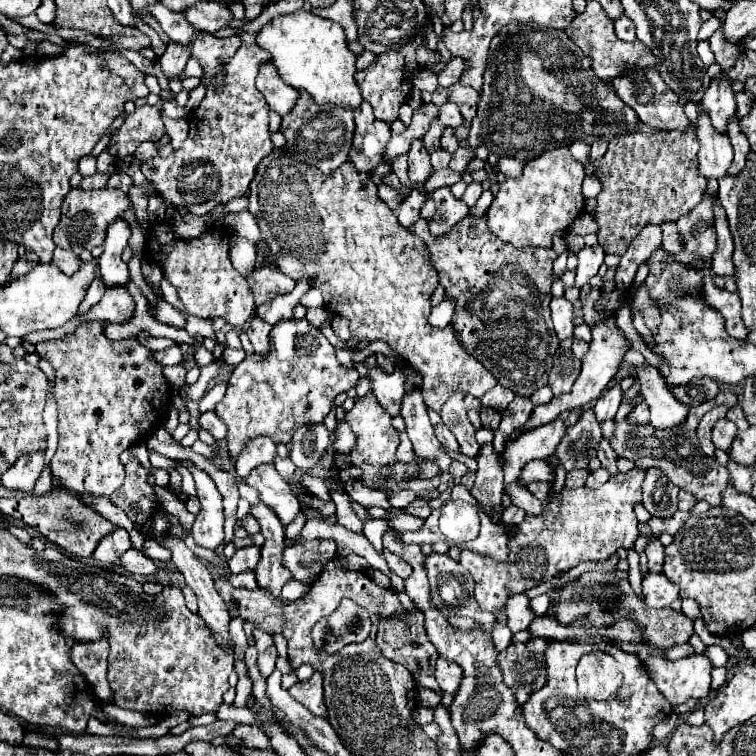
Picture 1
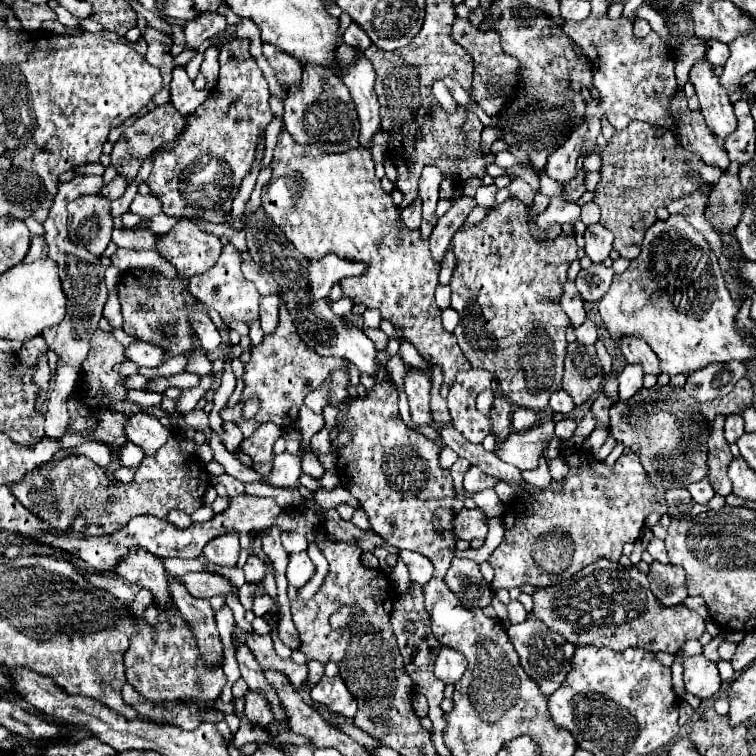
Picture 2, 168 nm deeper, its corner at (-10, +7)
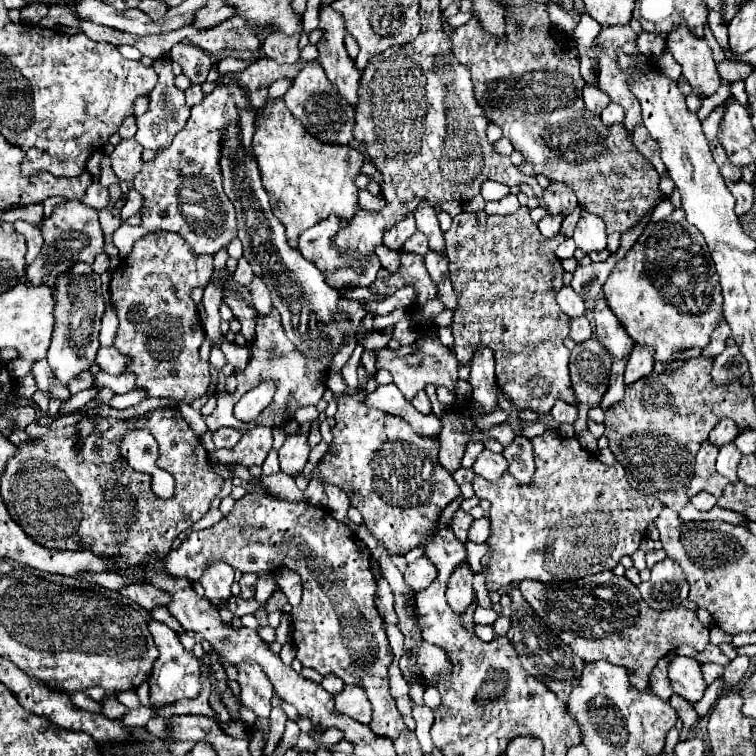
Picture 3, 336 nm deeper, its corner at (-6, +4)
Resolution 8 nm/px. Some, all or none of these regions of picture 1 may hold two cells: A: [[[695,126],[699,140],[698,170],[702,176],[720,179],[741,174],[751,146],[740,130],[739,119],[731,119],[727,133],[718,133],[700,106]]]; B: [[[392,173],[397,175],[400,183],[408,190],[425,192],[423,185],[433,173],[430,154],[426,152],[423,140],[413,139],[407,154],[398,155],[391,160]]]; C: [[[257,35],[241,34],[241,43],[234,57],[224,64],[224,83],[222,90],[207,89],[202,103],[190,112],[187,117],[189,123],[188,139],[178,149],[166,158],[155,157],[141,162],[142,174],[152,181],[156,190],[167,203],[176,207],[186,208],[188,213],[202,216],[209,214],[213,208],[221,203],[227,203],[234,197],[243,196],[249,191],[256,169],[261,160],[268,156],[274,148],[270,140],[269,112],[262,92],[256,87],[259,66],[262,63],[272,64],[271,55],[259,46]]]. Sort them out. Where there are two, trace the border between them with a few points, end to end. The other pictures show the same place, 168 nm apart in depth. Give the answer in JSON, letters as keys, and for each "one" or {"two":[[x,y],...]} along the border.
{"A":{"two":[[727,132],[732,149],[731,163],[727,168],[728,174]]},"B":{"two":[[407,154],[408,179],[414,188]]},"C":"one"}

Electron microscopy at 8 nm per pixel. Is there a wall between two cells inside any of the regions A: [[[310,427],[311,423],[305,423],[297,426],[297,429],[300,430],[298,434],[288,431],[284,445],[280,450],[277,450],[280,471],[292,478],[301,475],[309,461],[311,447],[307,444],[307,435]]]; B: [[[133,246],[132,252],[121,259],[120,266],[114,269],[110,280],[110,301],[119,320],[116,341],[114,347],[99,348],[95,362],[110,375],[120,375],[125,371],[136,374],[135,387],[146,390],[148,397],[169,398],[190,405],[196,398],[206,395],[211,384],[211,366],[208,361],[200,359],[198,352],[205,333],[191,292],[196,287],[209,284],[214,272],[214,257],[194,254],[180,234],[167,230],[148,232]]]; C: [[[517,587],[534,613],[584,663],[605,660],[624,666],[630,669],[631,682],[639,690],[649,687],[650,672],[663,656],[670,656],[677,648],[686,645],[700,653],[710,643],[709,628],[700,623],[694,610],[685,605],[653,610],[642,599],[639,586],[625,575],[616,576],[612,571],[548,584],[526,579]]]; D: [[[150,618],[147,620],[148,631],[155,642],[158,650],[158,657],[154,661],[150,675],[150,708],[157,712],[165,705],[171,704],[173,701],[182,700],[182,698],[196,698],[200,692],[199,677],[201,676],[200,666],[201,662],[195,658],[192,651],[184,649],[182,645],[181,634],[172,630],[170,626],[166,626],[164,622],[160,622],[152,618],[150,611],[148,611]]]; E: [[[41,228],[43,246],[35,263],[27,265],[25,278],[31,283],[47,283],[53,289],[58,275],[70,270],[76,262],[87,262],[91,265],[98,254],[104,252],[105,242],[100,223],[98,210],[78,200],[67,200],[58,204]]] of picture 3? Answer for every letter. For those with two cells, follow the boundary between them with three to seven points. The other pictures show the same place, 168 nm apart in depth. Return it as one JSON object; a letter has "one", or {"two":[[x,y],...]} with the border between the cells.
{"A":"one","B":{"two":[[114,347],[131,359],[127,370]]},"C":"one","D":"one","E":"one"}

